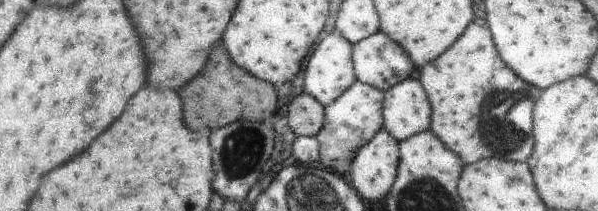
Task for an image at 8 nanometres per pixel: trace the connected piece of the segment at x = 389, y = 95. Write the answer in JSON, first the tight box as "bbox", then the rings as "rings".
{"bbox":[384,78,431,142],"rings":[[[407,78],[384,91],[384,130],[397,142],[427,131],[431,125],[431,105],[419,80]]]}

